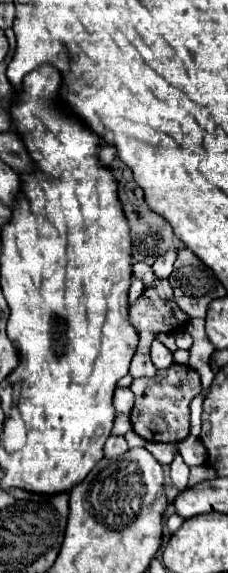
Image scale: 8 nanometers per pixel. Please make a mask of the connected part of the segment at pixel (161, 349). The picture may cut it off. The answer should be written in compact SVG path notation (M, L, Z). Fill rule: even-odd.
M152 341L152 363L156 365L156 369L168 369L174 363L172 351L160 341Z

